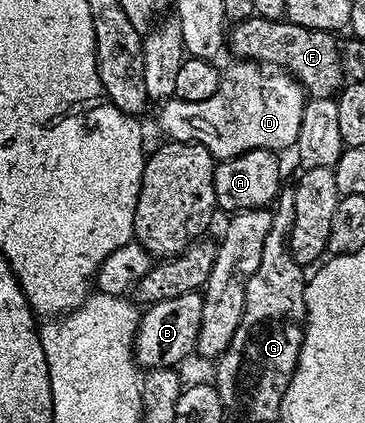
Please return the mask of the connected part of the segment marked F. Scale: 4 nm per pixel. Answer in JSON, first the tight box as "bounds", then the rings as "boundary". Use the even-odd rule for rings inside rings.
{"bounds":[230,19,346,99],"boundary":[[[243,19],[230,31],[230,51],[237,60],[248,60],[289,74],[314,99],[331,99],[345,86],[346,74],[340,56],[341,44],[331,31],[311,31],[284,19]]]}

